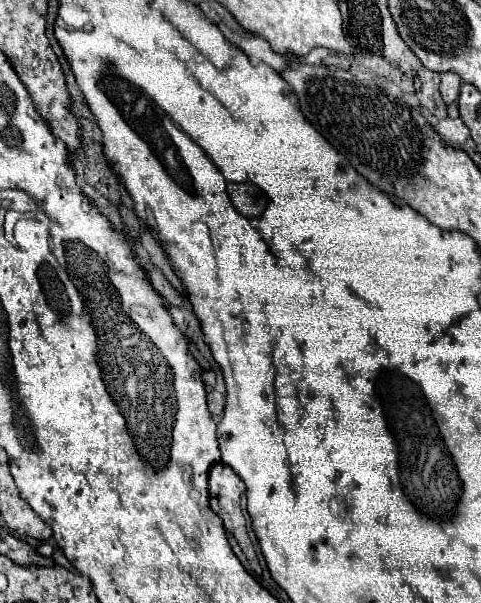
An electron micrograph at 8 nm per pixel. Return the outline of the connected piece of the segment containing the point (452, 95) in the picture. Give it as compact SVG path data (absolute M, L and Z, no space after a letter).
M452 72L442 74L442 82L440 82L440 96L442 96L444 104L452 104L452 102L458 98L460 86L462 86L462 80L460 80L460 76L458 76L458 74L452 74Z

